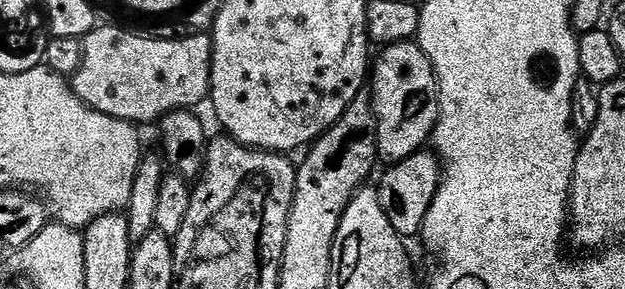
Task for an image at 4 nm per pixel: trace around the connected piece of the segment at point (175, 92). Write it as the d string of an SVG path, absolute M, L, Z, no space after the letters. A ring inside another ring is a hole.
M96 26L84 35L81 67L73 77L75 96L87 107L105 113L129 124L158 124L171 111L195 109L199 102L211 94L211 36L198 33L193 37L178 39L150 39L147 35L126 35L119 27Z

